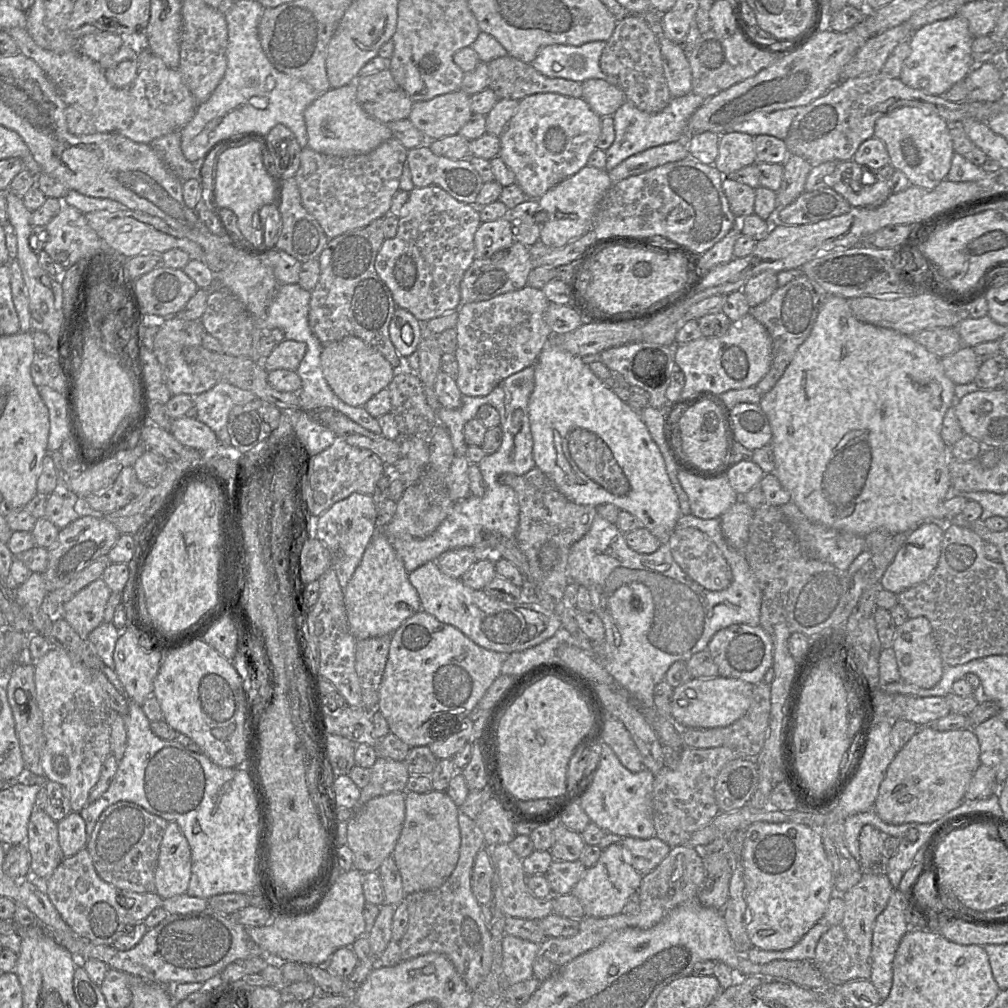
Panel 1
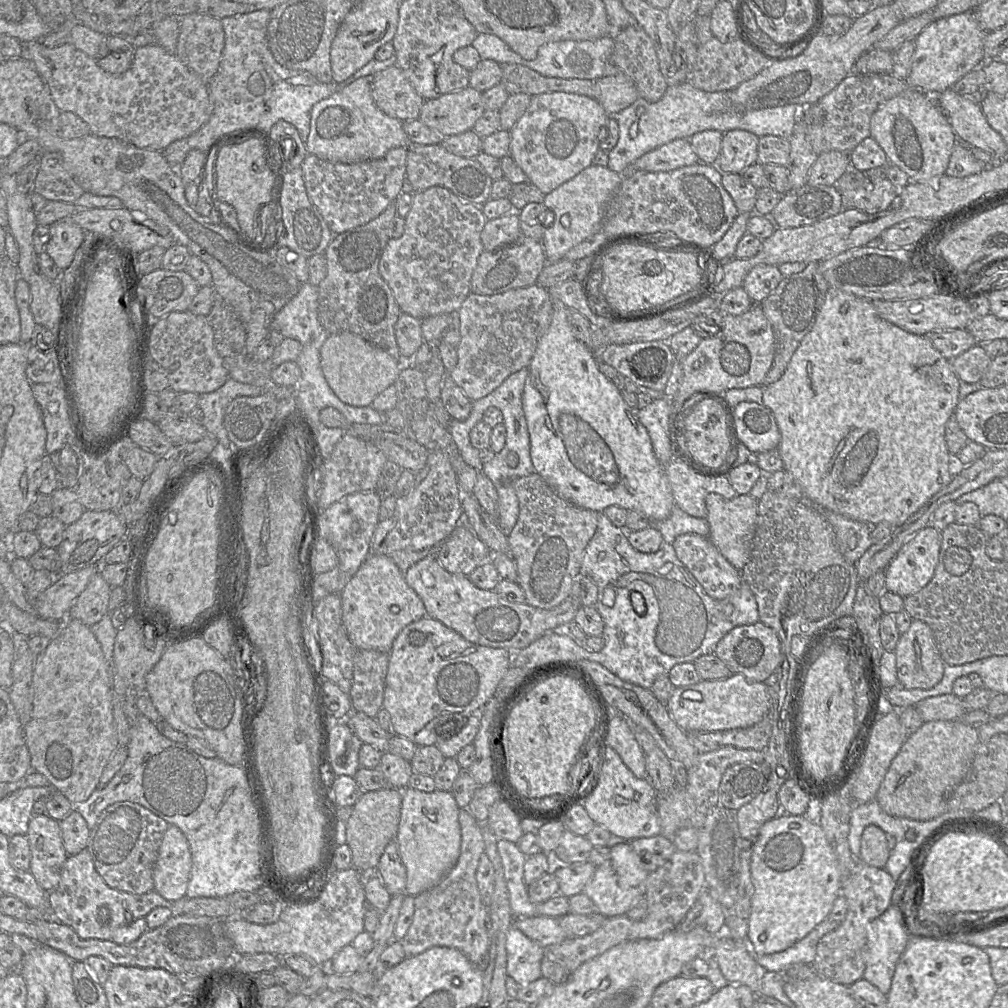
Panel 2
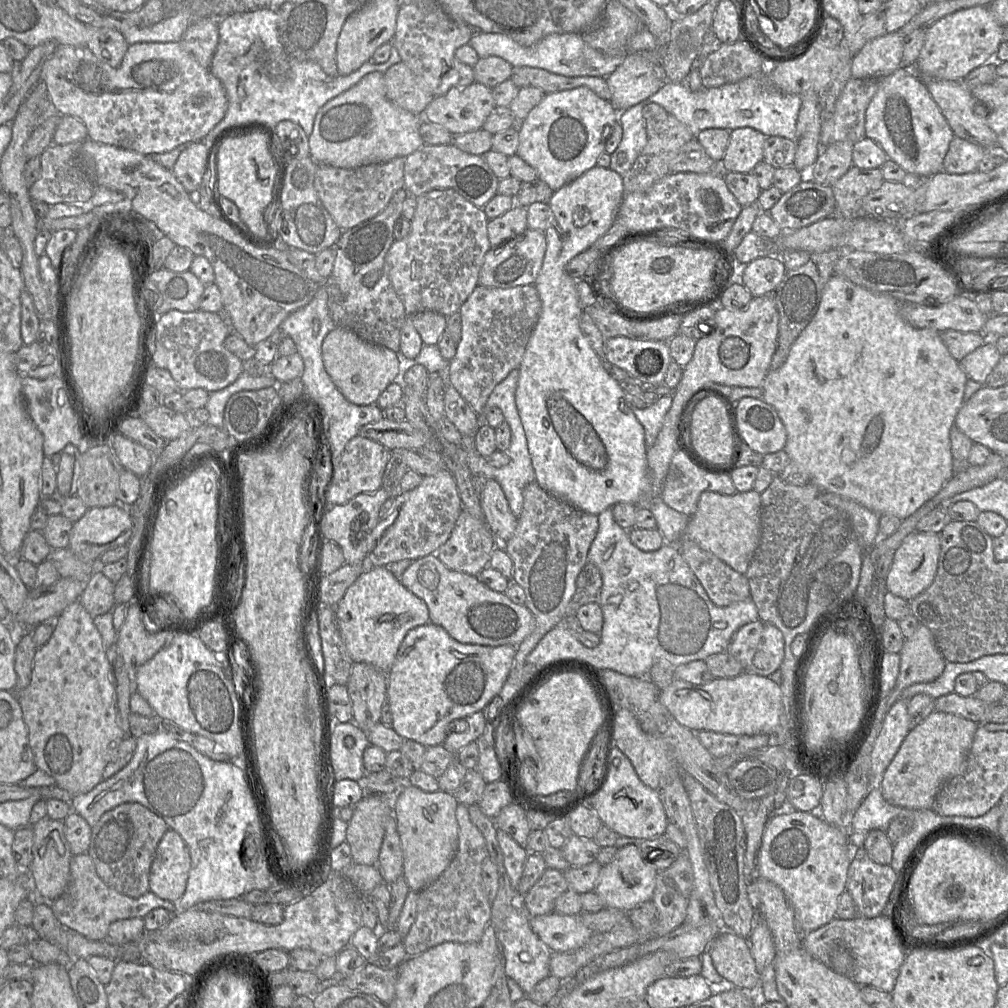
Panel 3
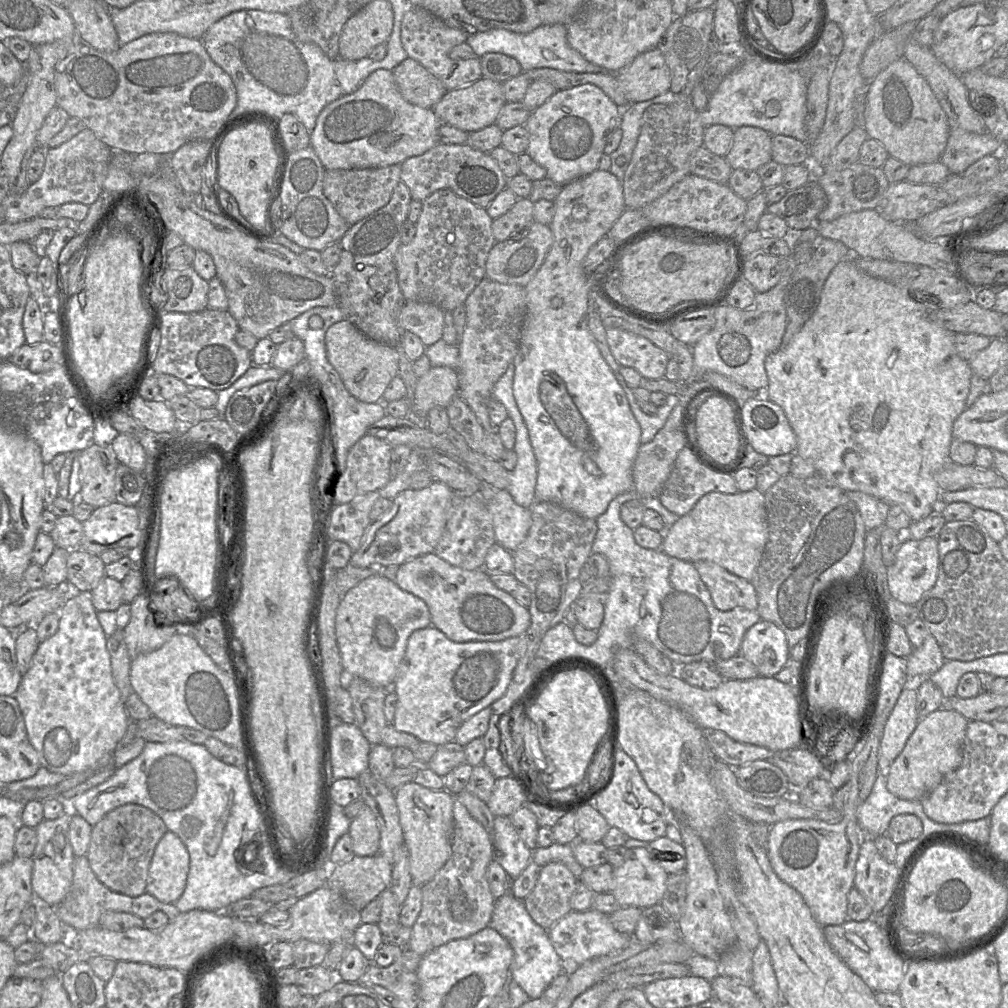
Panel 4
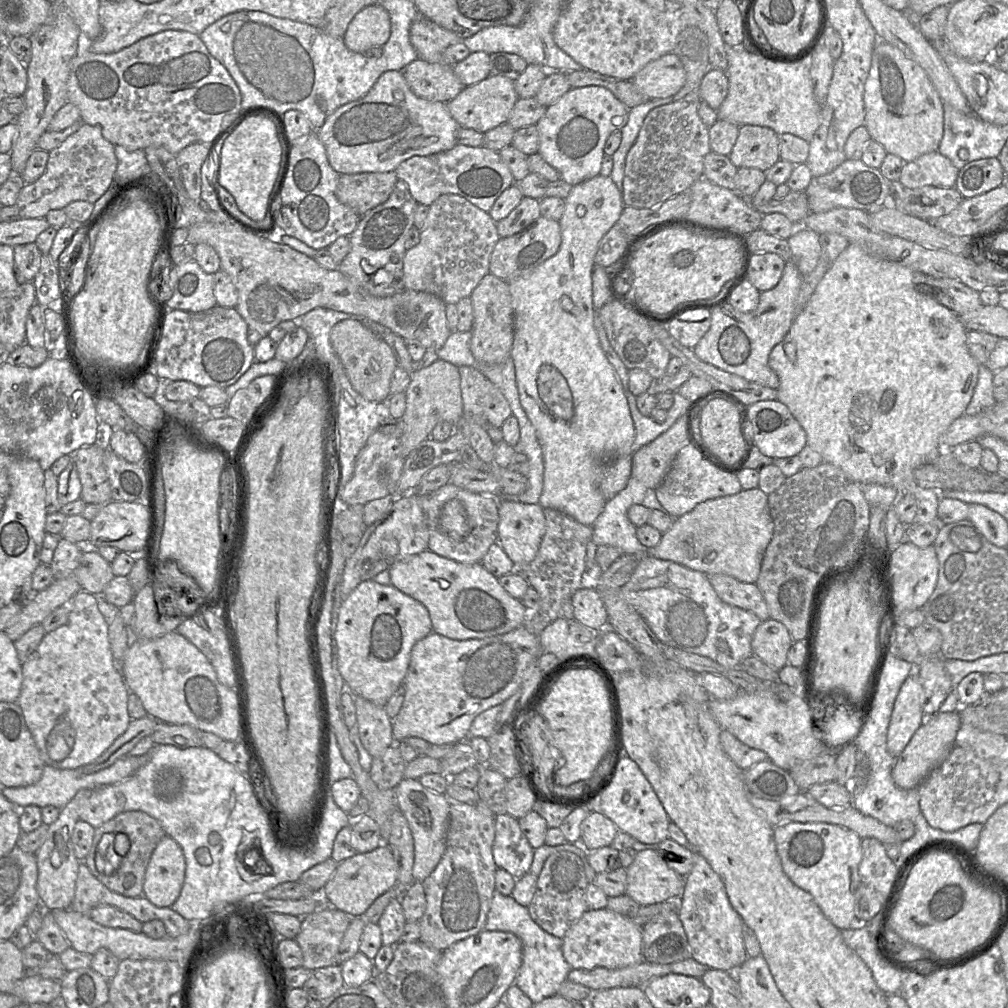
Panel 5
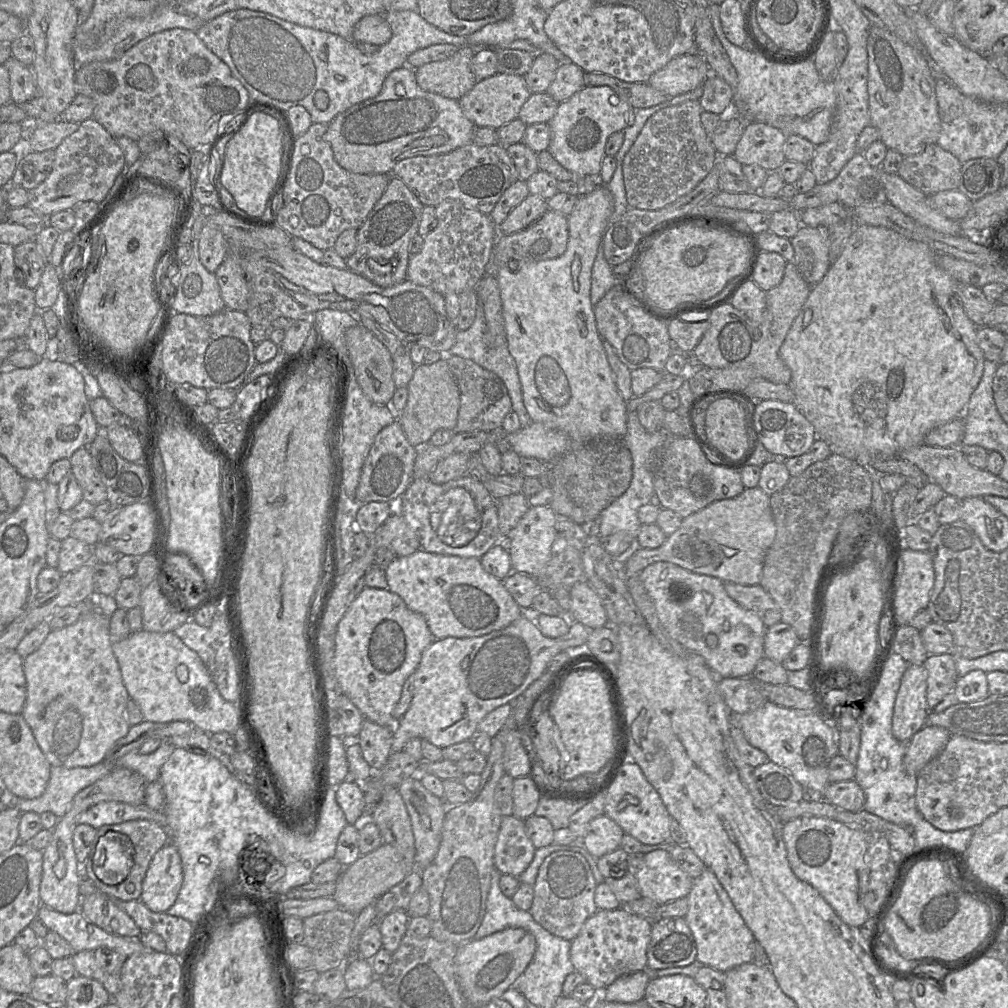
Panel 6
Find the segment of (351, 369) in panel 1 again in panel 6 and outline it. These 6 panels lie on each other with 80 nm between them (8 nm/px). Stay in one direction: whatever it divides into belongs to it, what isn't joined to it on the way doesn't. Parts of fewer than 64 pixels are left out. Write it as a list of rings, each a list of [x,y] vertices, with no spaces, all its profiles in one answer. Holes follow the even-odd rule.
[[[363,325],[348,328],[344,337],[356,381],[363,393],[373,403],[386,406],[396,390],[392,377],[393,360],[389,350]]]

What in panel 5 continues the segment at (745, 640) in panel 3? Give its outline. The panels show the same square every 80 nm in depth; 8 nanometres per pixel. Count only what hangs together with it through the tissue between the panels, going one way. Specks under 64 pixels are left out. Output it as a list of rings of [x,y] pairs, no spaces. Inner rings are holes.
[[[768,619],[756,628],[751,648],[753,655],[779,672],[787,663],[787,654],[793,642],[784,624]]]

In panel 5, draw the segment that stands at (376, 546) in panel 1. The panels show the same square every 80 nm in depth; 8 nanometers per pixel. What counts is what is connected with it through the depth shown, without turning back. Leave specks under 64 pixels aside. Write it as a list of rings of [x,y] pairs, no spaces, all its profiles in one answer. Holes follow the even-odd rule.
[[[360,582],[342,603],[335,630],[338,670],[347,690],[385,706],[403,684],[413,646],[432,632],[429,612],[423,604],[392,585]]]

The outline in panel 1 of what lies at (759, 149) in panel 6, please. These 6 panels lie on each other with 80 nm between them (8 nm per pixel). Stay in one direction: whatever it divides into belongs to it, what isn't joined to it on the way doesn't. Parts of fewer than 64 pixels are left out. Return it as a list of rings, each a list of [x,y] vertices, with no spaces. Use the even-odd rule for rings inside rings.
[[[741,132],[720,135],[718,156],[713,165],[723,176],[754,163],[756,163],[754,137]]]

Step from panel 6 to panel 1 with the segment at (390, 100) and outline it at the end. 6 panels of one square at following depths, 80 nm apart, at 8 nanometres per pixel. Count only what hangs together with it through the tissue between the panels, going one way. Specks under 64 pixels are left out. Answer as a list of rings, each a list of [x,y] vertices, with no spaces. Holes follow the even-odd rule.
[[[355,83],[331,88],[320,94],[304,111],[308,145],[312,150],[330,156],[366,154],[393,137],[389,126],[371,116],[357,100]]]

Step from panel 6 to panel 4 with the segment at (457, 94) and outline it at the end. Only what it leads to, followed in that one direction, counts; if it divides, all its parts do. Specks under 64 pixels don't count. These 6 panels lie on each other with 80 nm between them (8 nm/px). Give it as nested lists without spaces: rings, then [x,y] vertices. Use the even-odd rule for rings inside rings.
[[[412,58],[402,61],[392,72],[402,97],[416,106],[432,108],[447,92],[439,79]]]

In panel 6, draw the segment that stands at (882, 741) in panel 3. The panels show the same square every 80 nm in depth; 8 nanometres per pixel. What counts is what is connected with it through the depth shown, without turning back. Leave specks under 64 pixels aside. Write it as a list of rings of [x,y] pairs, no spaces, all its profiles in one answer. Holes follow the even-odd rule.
[[[909,664],[902,679],[894,704],[893,736],[908,743],[925,725],[929,715],[927,706],[928,672],[923,665]]]

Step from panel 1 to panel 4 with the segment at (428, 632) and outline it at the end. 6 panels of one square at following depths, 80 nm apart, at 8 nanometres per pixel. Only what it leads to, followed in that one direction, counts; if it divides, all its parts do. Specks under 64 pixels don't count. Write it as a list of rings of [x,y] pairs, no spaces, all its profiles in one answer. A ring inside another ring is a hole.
[[[434,626],[415,630],[408,638],[398,675],[391,687],[397,695],[392,725],[421,742],[435,745],[453,742],[462,723],[505,694],[525,651],[524,636],[456,643]]]

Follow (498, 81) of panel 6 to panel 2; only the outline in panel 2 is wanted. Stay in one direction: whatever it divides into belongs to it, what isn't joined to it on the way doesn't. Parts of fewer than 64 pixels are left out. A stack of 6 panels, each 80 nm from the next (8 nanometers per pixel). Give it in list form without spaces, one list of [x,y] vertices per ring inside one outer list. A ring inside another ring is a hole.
[[[469,86],[425,100],[419,120],[443,137],[469,131],[485,112],[482,92]]]

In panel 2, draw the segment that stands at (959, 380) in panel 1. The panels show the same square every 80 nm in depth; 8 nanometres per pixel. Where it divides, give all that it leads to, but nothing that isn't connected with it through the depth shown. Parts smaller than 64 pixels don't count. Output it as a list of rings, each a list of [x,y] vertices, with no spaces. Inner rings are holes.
[[[976,344],[967,351],[949,360],[961,381],[979,383],[991,363],[991,358],[984,350],[983,344]]]

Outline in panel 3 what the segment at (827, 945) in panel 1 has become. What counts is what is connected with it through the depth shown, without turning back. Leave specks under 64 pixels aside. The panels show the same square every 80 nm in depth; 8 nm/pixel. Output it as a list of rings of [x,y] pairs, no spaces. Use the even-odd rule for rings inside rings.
[[[864,847],[858,848],[846,881],[846,891],[855,902],[858,917],[882,915],[897,879],[897,873],[891,865],[874,862]]]

